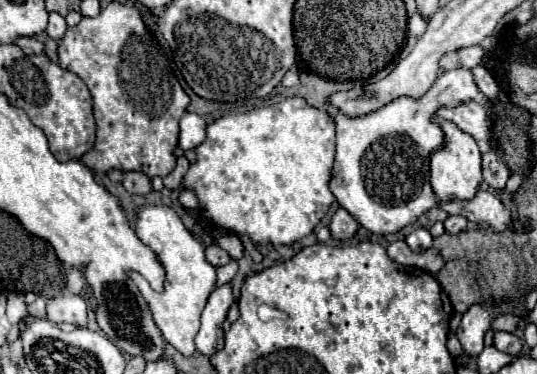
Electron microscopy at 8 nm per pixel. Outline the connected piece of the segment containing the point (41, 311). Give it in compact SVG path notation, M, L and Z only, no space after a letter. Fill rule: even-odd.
M38 295L38 299L28 307L28 313L34 317L44 317L46 315L46 295Z

